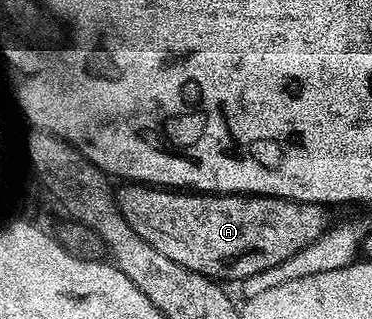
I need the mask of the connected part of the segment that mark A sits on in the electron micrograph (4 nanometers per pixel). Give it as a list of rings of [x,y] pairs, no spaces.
[[[137,182],[127,183],[126,188],[119,187],[116,195],[118,197],[118,209],[122,211],[122,216],[128,222],[131,232],[140,234],[140,238],[144,238],[144,242],[148,242],[148,246],[156,246],[156,250],[160,250],[160,254],[164,254],[164,258],[172,258],[172,262],[176,262],[180,266],[184,266],[193,272],[199,272],[208,277],[213,277],[219,282],[227,282],[226,280],[235,280],[241,282],[249,276],[260,274],[261,271],[269,270],[274,266],[284,262],[300,254],[301,251],[308,246],[312,246],[332,227],[330,221],[331,209],[325,204],[313,204],[312,202],[300,202],[299,200],[285,200],[279,196],[224,196],[221,194],[199,194],[189,190],[167,190],[161,186],[151,186],[148,184],[139,184]]]

